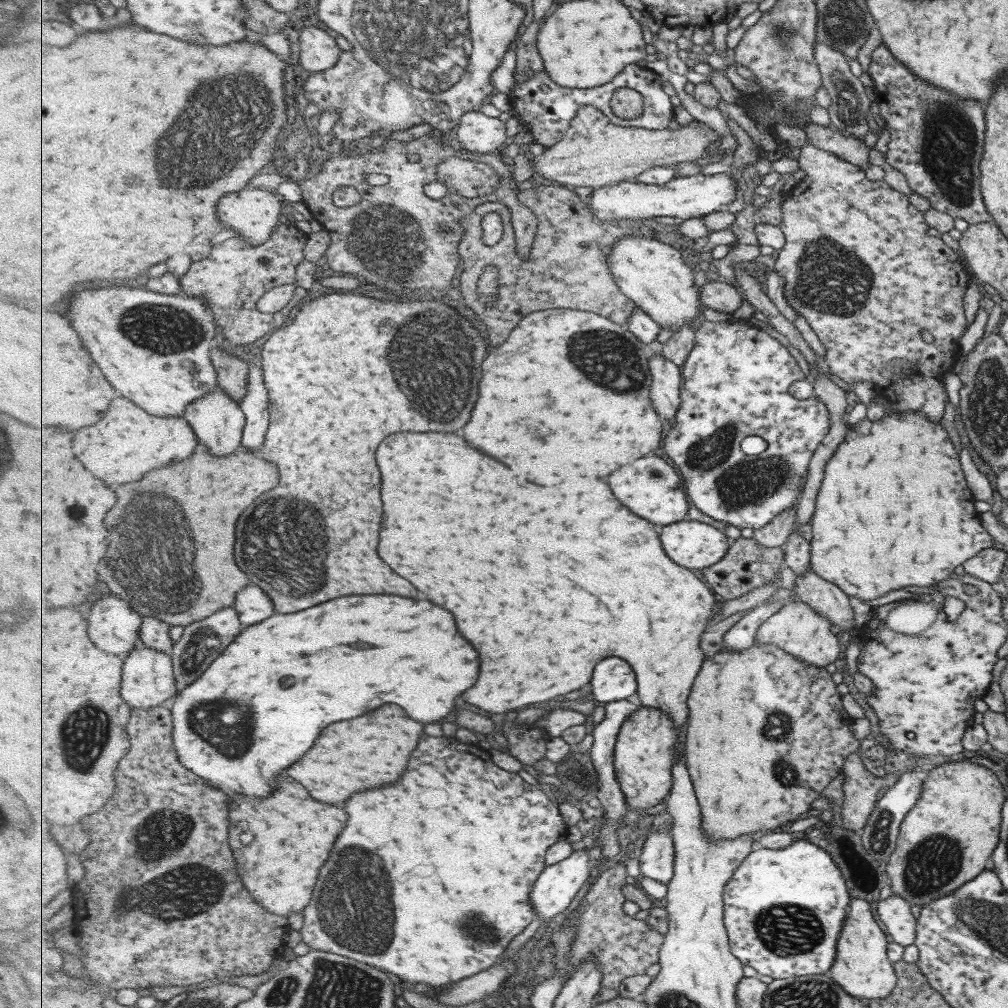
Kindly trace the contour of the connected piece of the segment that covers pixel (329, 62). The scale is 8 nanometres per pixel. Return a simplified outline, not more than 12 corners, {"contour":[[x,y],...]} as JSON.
{"contour":[[319,27],[300,34],[299,63],[318,73],[341,57],[337,40]]}

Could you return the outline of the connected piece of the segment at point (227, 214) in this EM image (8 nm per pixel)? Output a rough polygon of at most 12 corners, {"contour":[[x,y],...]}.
{"contour":[[249,186],[222,197],[217,214],[261,246],[282,221],[271,192]]}

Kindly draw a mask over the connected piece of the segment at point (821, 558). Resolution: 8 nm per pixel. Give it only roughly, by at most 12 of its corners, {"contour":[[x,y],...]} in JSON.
{"contour":[[865,418],[825,465],[811,570],[863,603],[994,542],[947,432]]}

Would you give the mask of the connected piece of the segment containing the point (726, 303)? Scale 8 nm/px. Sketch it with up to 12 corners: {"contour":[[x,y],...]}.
{"contour":[[703,285],[707,308],[732,315],[743,306],[737,285]]}

